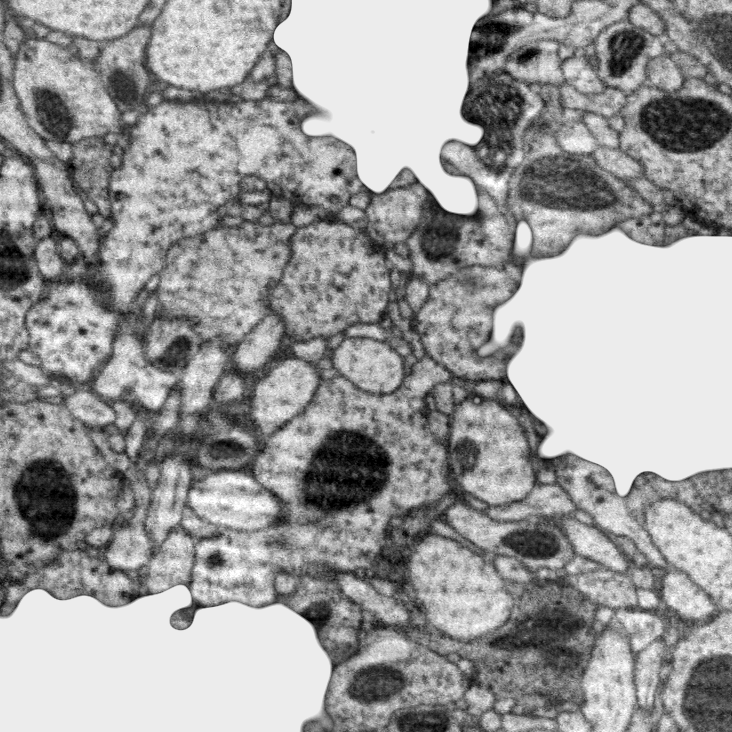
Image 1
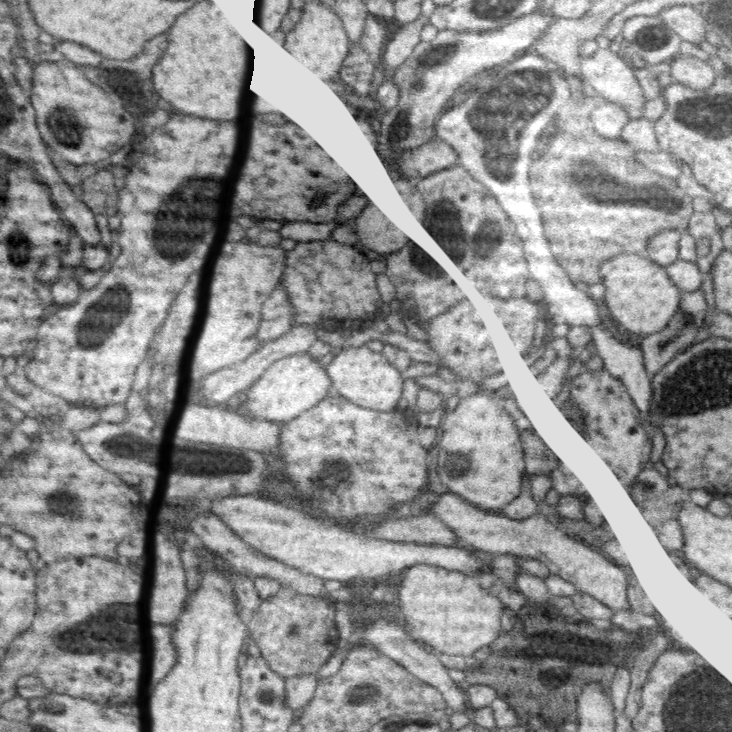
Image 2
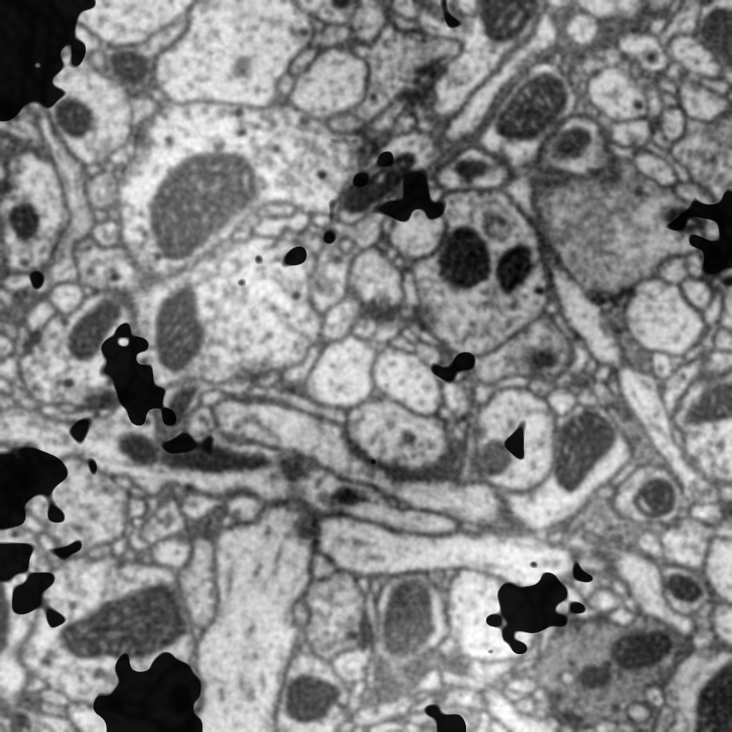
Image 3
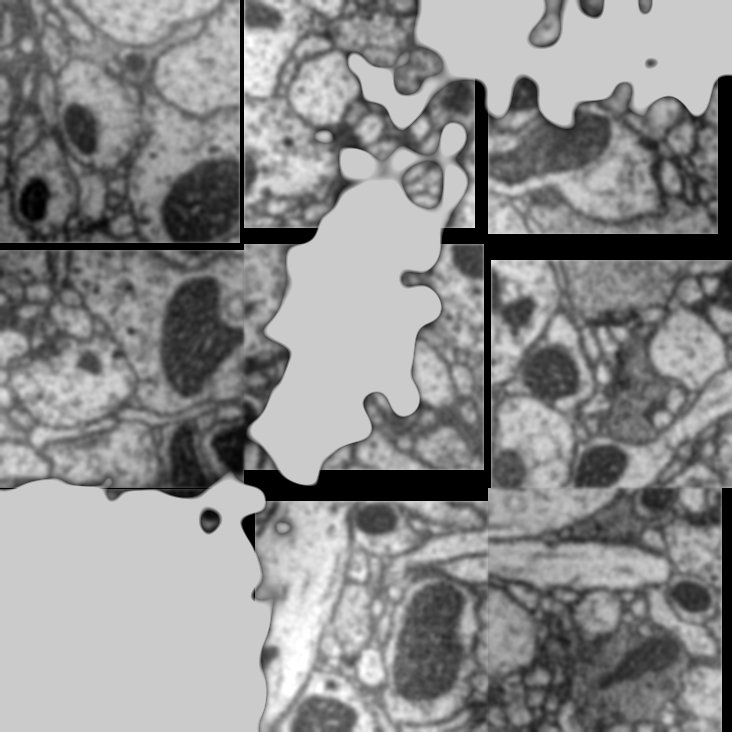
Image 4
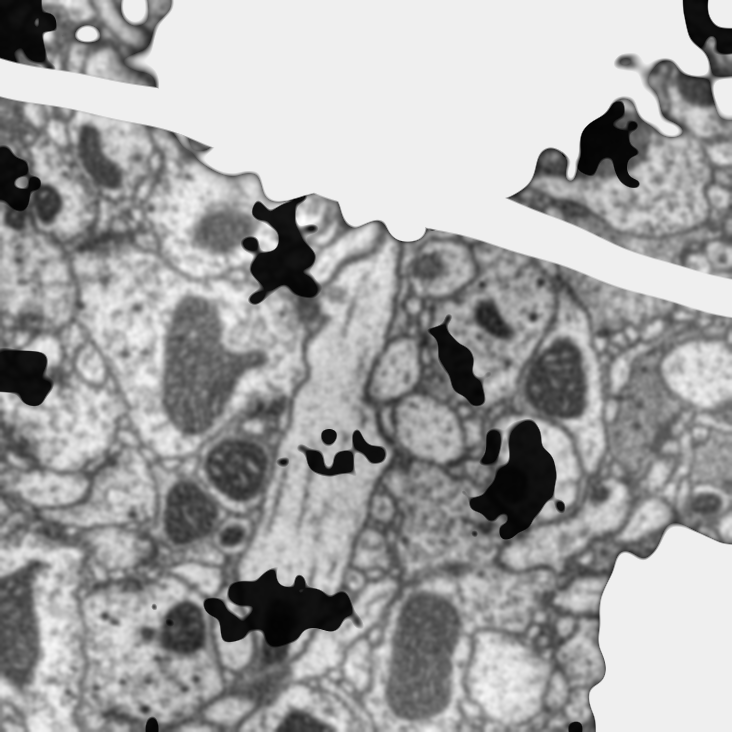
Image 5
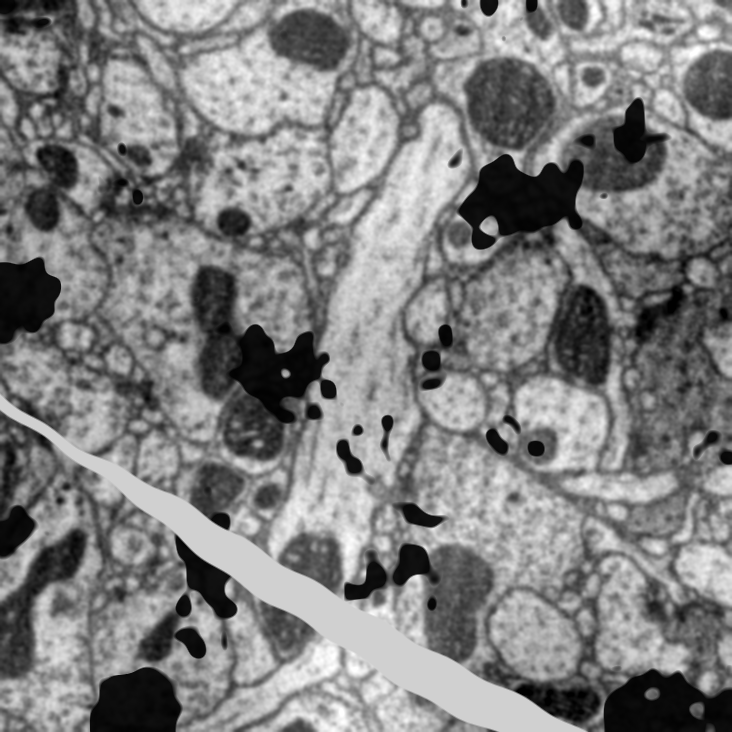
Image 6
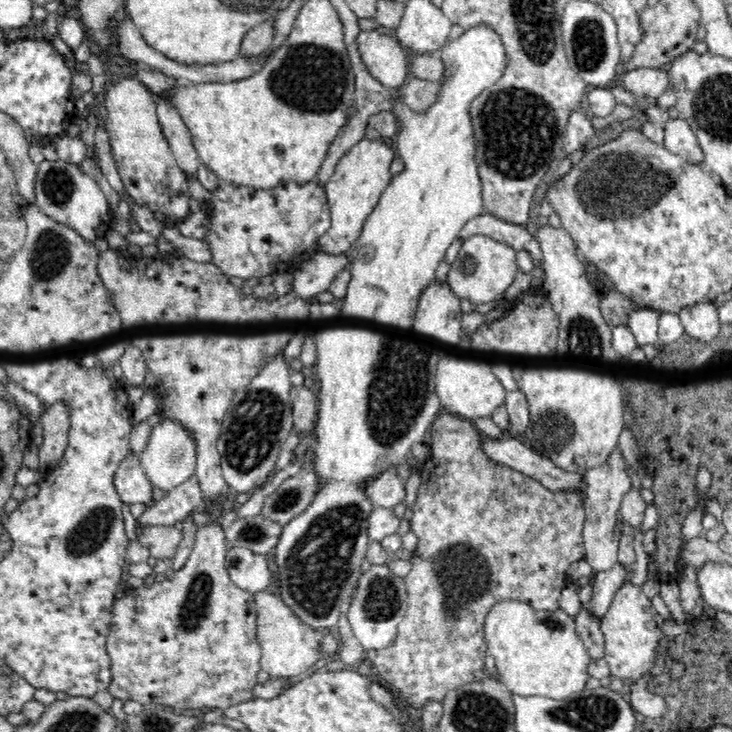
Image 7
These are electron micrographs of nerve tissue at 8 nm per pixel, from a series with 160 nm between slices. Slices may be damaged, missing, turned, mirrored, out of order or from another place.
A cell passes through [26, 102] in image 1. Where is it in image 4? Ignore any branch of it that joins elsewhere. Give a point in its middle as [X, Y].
[100, 126]

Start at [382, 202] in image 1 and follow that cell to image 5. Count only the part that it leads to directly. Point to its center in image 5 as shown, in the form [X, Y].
[443, 268]

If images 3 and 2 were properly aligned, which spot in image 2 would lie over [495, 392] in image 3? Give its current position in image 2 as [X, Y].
[476, 399]

